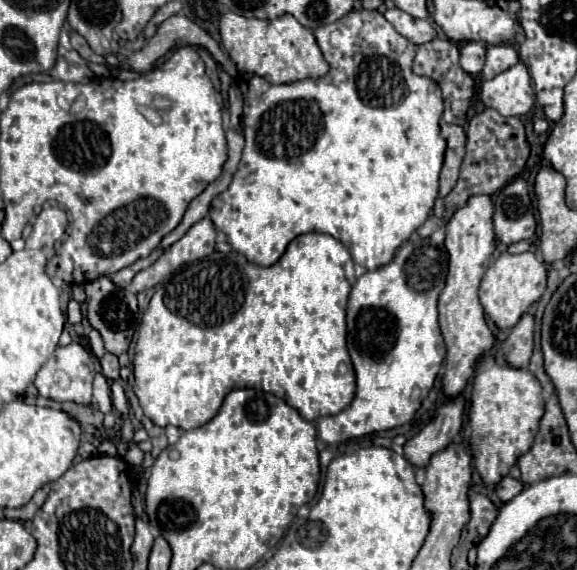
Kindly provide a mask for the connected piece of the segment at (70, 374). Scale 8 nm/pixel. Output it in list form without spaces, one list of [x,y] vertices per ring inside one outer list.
[[[70,343],[66,347],[56,347],[52,357],[44,363],[44,367],[36,375],[36,389],[42,397],[54,401],[72,401],[78,405],[92,405],[92,381],[96,367],[88,355],[88,351],[80,343]]]

